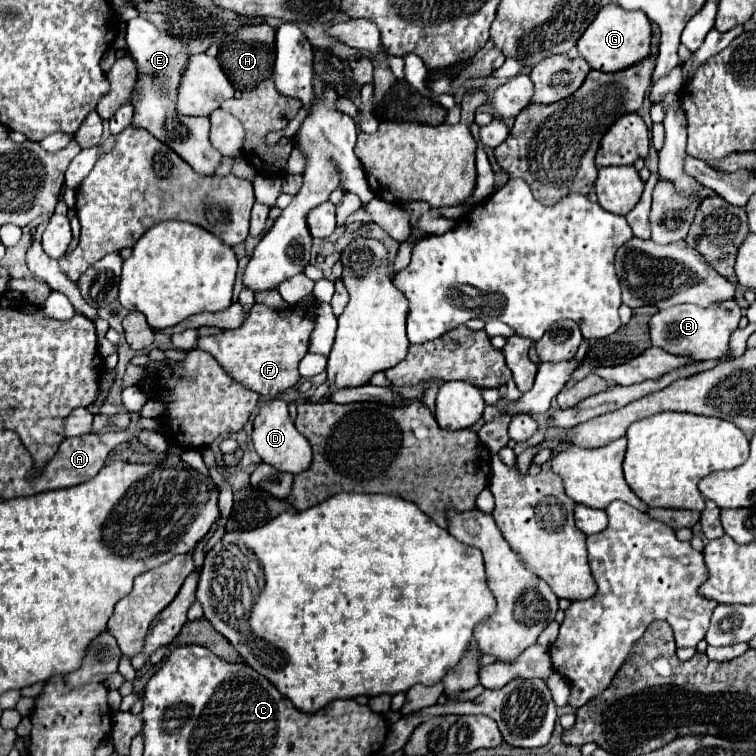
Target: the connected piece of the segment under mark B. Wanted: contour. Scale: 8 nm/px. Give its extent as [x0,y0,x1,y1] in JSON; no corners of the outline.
[651,300,743,360]

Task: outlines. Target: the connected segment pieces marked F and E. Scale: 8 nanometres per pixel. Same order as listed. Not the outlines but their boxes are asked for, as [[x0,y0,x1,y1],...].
[[197,304,315,396],[127,18,223,176]]

